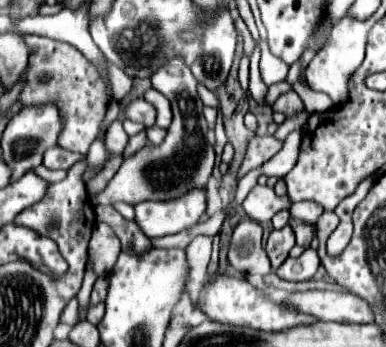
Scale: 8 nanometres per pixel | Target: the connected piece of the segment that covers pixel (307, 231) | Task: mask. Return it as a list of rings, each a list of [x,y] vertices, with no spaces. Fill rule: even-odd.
[[[290,218],[290,226],[292,226],[294,234],[296,234],[296,244],[308,248],[312,238],[314,238],[314,228],[308,222],[298,220],[298,218]]]

